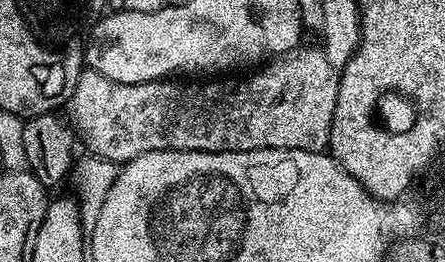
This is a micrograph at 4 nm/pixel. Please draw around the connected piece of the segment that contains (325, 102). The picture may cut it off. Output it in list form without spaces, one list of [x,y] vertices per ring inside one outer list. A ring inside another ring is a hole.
[[[322,48],[303,49],[268,61],[262,68],[248,73],[251,74],[248,78],[233,83],[220,98],[215,98],[214,92],[207,86],[182,86],[179,80],[121,84],[117,80],[109,80],[109,76],[101,72],[87,68],[80,73],[77,88],[71,97],[69,118],[82,145],[83,142],[87,145],[88,155],[116,164],[154,150],[241,152],[277,148],[318,154],[328,149],[331,140],[331,121],[337,108],[340,71],[329,64]]]

